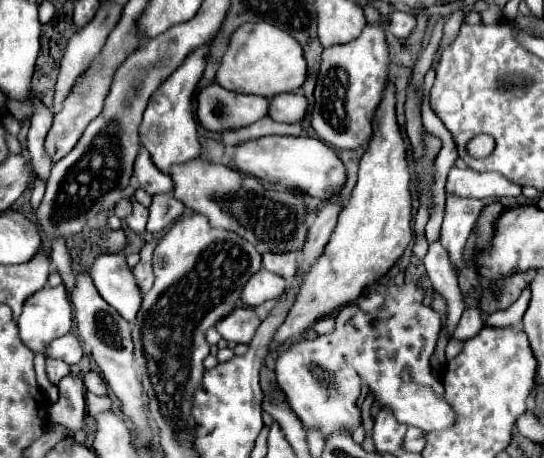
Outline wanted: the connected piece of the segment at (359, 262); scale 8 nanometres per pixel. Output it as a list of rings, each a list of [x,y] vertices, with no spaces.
[[[394,85],[384,89],[382,101],[374,115],[374,133],[360,159],[358,183],[350,195],[348,205],[340,211],[336,229],[310,273],[304,277],[296,303],[292,305],[288,319],[276,331],[272,349],[292,335],[300,335],[310,329],[316,319],[334,311],[340,305],[354,301],[362,289],[384,275],[396,259],[404,253],[412,239],[412,193],[410,193],[410,167],[406,159],[406,143],[396,121],[396,93]]]

